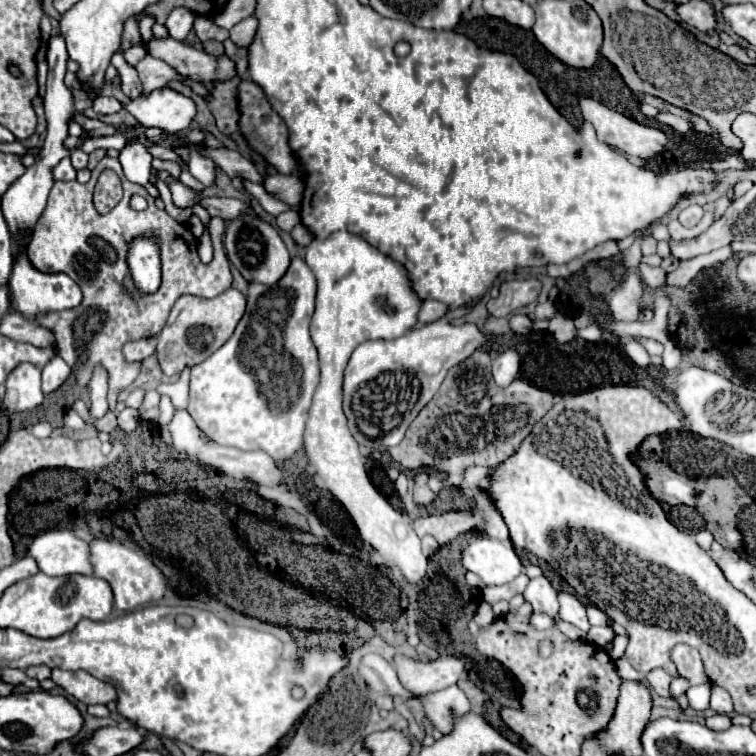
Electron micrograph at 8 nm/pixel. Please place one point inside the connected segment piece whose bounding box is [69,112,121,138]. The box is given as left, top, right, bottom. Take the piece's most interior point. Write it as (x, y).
(93, 127)

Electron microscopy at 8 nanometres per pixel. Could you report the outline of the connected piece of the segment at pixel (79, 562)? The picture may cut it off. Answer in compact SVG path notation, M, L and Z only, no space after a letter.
M49 530L35 536L27 546L27 554L49 576L93 574L85 540L73 536L69 530Z

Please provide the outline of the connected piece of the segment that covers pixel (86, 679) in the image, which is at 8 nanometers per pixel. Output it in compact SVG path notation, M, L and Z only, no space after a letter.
M53 668L51 680L85 704L109 704L117 700L117 688L113 684L97 680L85 670Z

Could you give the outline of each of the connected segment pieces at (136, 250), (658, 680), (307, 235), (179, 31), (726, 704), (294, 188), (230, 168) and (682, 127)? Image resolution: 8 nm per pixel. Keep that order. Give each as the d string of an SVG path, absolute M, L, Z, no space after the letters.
M157 234L135 236L127 250L129 274L141 294L153 294L161 286L161 254Z
M655 668L651 672L647 672L647 682L651 684L651 688L659 694L659 696L669 696L669 684L671 684L671 676L663 670L663 668Z
M297 224L297 226L291 230L291 238L293 238L295 244L299 244L299 246L309 246L313 234L311 234L303 224Z
M177 8L169 14L165 26L171 34L171 38L175 40L185 40L189 30L193 28L193 20L195 20L195 14L189 10L189 8Z
M713 686L711 710L717 712L717 714L733 714L733 700L731 700L727 690L721 690L719 686Z
M275 174L265 180L265 188L269 194L281 198L287 204L299 204L303 198L303 182L295 176L287 174Z
M215 148L213 150L213 160L217 162L217 166L221 170L225 170L231 178L235 176L241 176L245 180L251 180L251 182L257 182L263 186L263 176L257 172L255 164L247 158L243 158L239 152L235 150L227 150L227 148Z
M657 114L655 116L655 120L657 122L661 122L661 124L667 124L667 126L671 126L673 130L677 130L677 132L687 132L689 130L689 120L683 120L683 118L679 118L679 116L673 116L673 114Z

